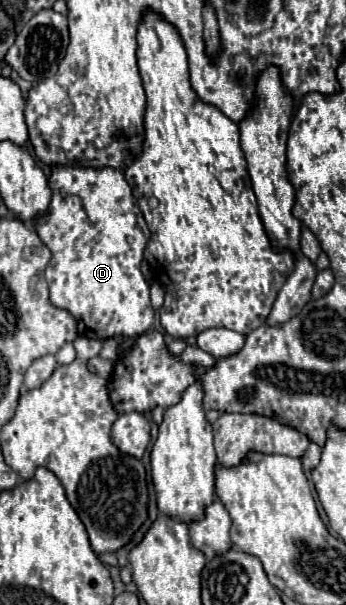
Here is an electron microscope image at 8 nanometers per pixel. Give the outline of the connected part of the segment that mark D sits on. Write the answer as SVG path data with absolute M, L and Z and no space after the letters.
M52 167L48 183L52 189L52 203L48 213L34 221L34 227L44 245L52 251L52 259L46 267L52 305L70 311L80 325L80 333L90 333L96 339L110 339L114 335L142 335L154 323L148 283L140 271L150 229L146 227L144 215L124 179L124 173L110 167L102 171L94 171L90 167Z

